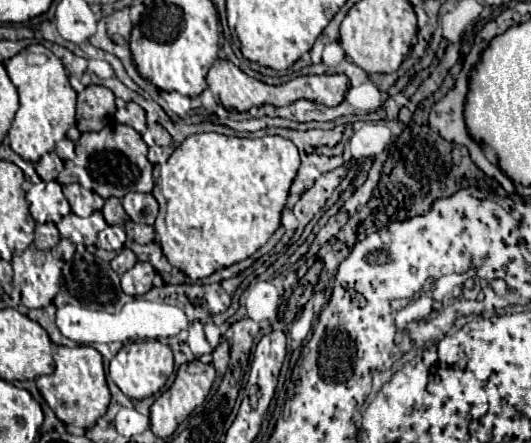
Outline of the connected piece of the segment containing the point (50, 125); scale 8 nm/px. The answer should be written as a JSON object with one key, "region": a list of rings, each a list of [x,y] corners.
{"region":[[[30,44],[20,54],[4,62],[12,84],[20,94],[20,108],[8,132],[10,148],[24,160],[38,162],[46,152],[52,152],[56,142],[66,138],[68,128],[76,122],[76,92],[68,82],[62,62],[42,44]]]}

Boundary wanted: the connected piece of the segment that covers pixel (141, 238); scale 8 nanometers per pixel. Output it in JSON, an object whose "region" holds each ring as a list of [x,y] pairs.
{"region":[[[128,220],[128,222],[124,224],[124,230],[126,230],[128,238],[134,240],[134,242],[138,242],[138,244],[148,244],[148,242],[152,242],[154,236],[156,236],[156,232],[154,232],[152,226],[148,226],[148,224],[136,224],[136,222],[132,222],[132,220]]]}

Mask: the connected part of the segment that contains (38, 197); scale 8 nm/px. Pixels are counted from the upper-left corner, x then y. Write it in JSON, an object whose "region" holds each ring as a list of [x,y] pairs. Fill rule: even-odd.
{"region":[[[40,182],[30,186],[26,192],[26,200],[30,204],[30,214],[36,222],[54,222],[58,224],[64,216],[64,194],[58,182]]]}

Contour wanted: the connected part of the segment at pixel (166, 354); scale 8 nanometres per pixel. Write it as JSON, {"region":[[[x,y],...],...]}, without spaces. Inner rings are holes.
{"region":[[[144,340],[144,342],[128,342],[120,348],[120,352],[110,362],[110,378],[128,398],[150,398],[154,396],[168,380],[174,370],[174,358],[168,344],[160,340]]]}

